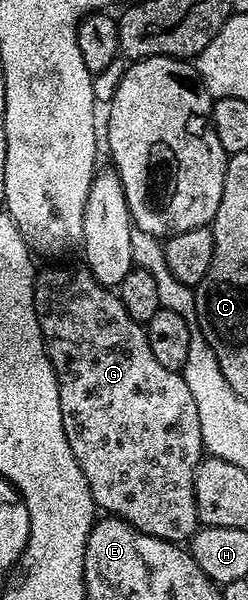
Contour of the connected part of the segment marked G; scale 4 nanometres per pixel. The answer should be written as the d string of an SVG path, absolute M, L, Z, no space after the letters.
M78 266L78 268L49 268L46 272L44 272L44 270L38 271L33 293L35 294L35 310L37 311L39 322L41 323L43 342L45 343L47 354L51 358L51 366L55 370L55 378L59 386L59 410L63 414L63 434L67 434L67 446L71 446L71 454L75 454L75 462L79 462L79 470L83 470L83 478L87 478L87 486L93 495L94 505L96 505L100 511L102 508L102 513L115 516L119 520L126 520L132 528L139 529L143 534L151 534L155 538L163 538L164 540L172 540L174 542L188 541L199 527L193 483L195 482L197 466L203 459L203 445L201 443L201 431L199 430L199 406L195 406L195 398L191 398L191 390L187 390L187 382L184 376L182 376L180 372L167 370L167 366L162 366L162 364L155 359L155 354L151 354L151 342L147 342L147 334L145 333L144 327L139 322L135 322L131 319L127 314L127 310L123 310L123 302L121 301L120 295L118 295L116 291L110 290L106 285L99 283L99 281L89 273L88 268Z

